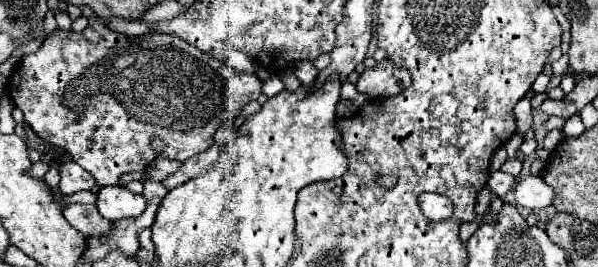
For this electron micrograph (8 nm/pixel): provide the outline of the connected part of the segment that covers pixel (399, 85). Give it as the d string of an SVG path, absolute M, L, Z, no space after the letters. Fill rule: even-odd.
M384 59L376 67L362 71L356 89L374 99L374 97L398 95L408 85L410 85L410 73L402 67L394 67L388 59Z

